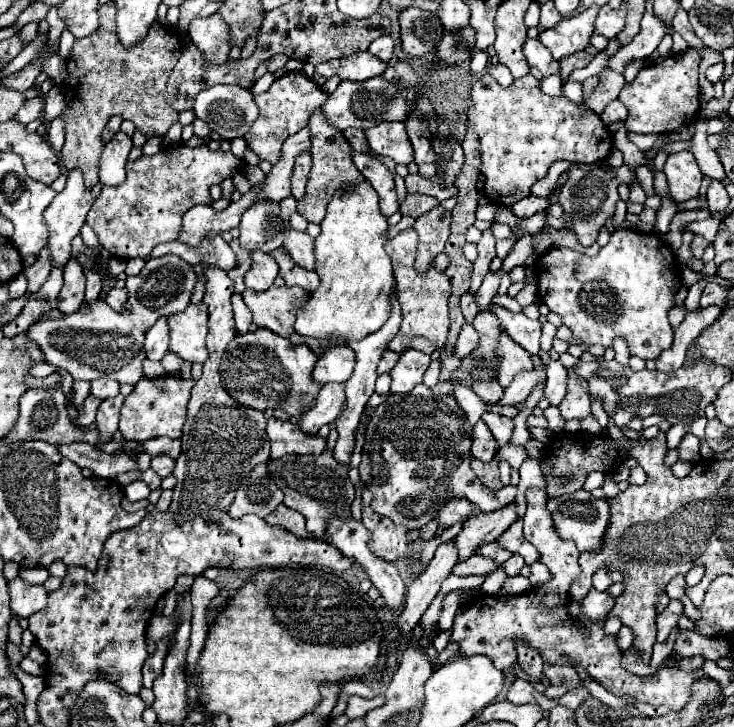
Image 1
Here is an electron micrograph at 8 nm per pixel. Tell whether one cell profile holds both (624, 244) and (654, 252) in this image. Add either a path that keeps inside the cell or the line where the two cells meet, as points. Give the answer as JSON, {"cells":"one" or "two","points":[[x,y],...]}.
{"cells":"one","points":[[639,247]]}

